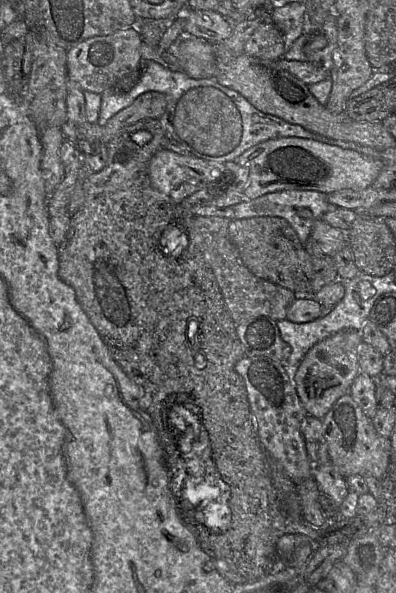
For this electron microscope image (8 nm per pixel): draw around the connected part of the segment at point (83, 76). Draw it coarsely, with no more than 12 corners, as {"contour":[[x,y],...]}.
{"contour":[[137,27],[67,50],[68,79],[101,95],[142,65]]}

